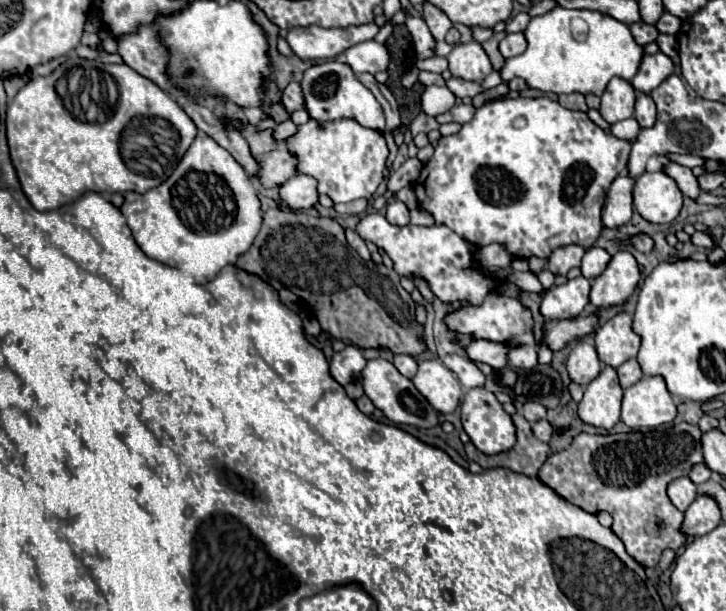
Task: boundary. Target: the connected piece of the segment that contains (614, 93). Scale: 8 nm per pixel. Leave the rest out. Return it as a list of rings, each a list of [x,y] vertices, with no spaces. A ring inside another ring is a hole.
[[[613,78],[601,96],[599,112],[609,124],[615,124],[631,118],[633,106],[635,106],[635,88],[631,86],[631,82],[623,78]]]

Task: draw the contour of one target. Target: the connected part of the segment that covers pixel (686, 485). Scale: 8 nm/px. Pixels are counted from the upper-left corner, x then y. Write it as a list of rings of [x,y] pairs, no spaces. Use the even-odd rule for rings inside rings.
[[[677,478],[669,484],[667,488],[667,494],[671,498],[671,502],[681,510],[685,512],[697,498],[697,486],[689,480],[689,478]]]

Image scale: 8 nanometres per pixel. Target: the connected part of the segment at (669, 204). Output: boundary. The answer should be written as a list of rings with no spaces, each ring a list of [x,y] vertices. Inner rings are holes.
[[[645,172],[635,180],[633,206],[649,222],[671,222],[681,212],[683,192],[669,174]]]

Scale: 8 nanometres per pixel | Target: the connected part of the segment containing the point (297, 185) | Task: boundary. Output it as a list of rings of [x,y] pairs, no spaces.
[[[297,174],[289,178],[281,190],[281,200],[291,208],[291,210],[301,210],[301,208],[311,208],[319,202],[319,192],[317,192],[317,180],[307,174]]]

